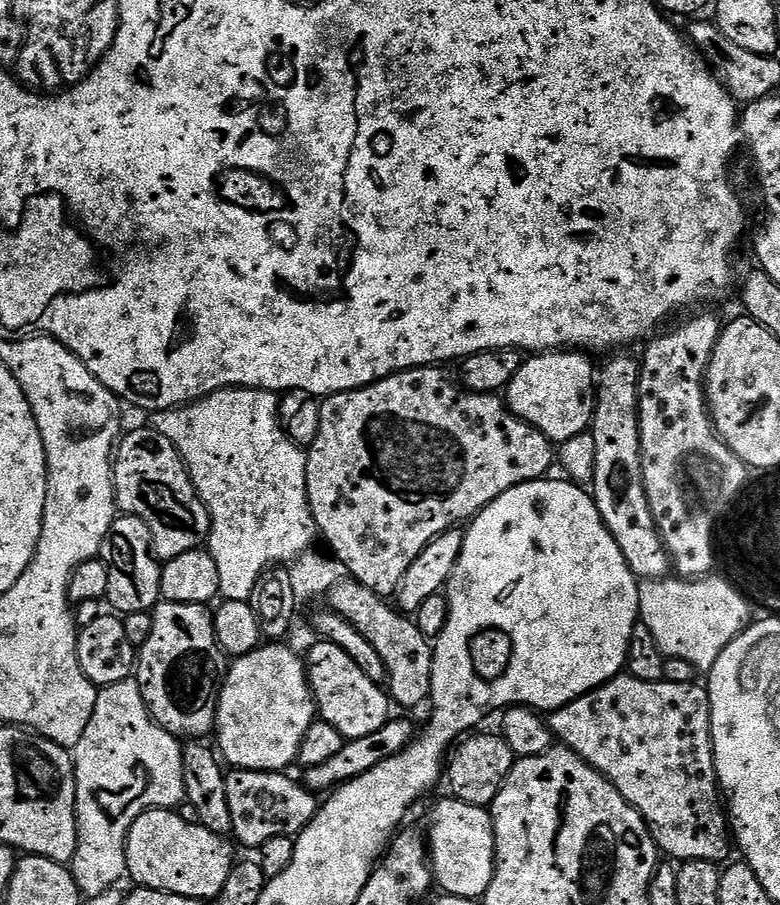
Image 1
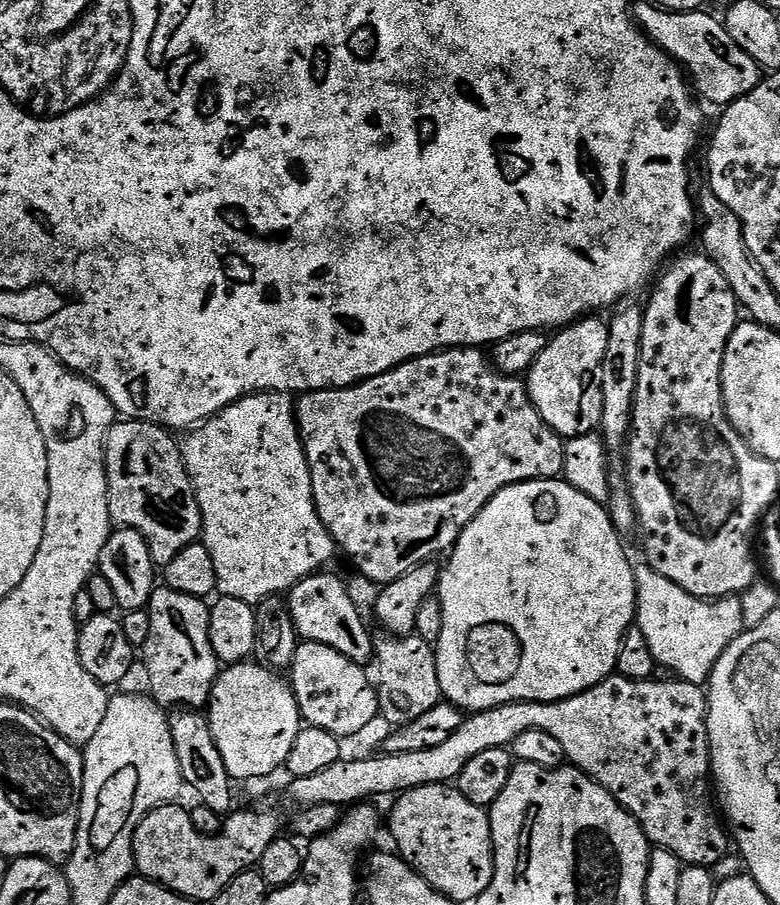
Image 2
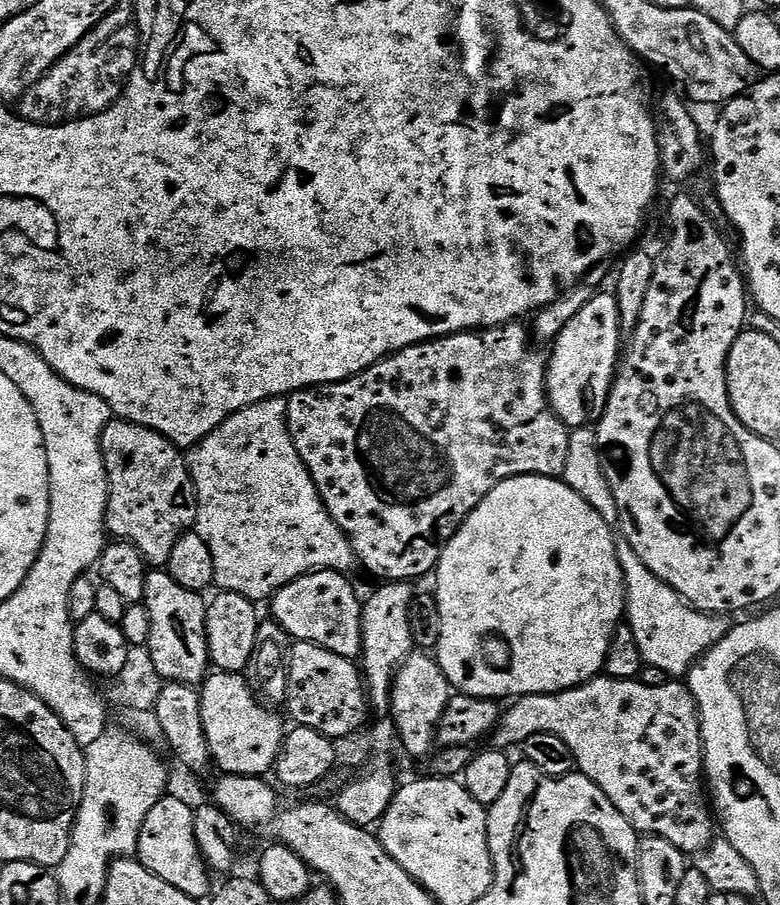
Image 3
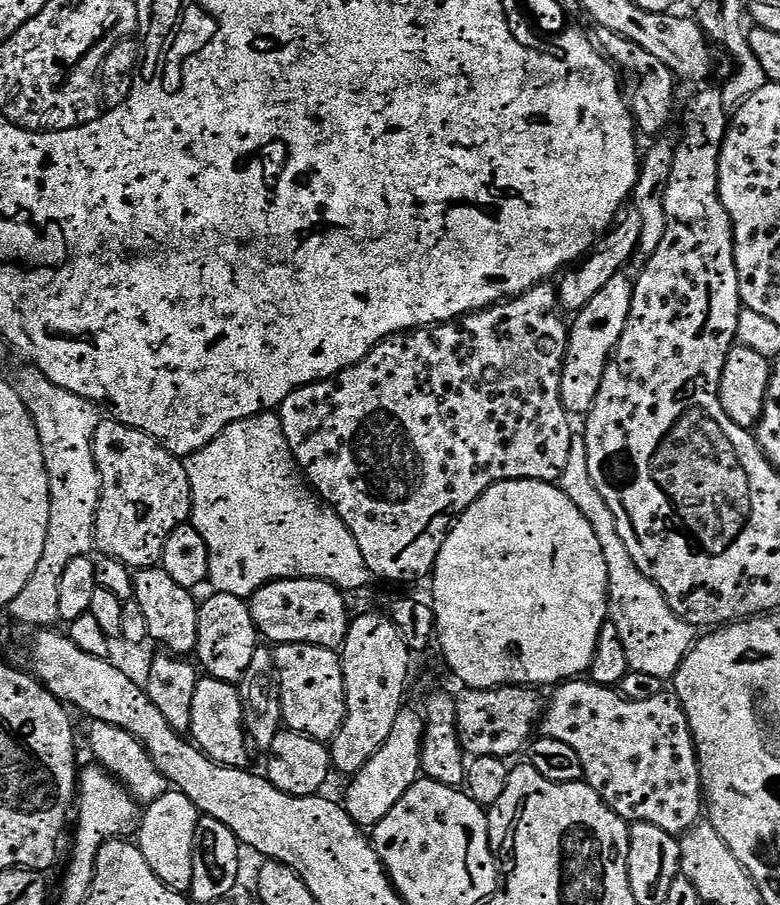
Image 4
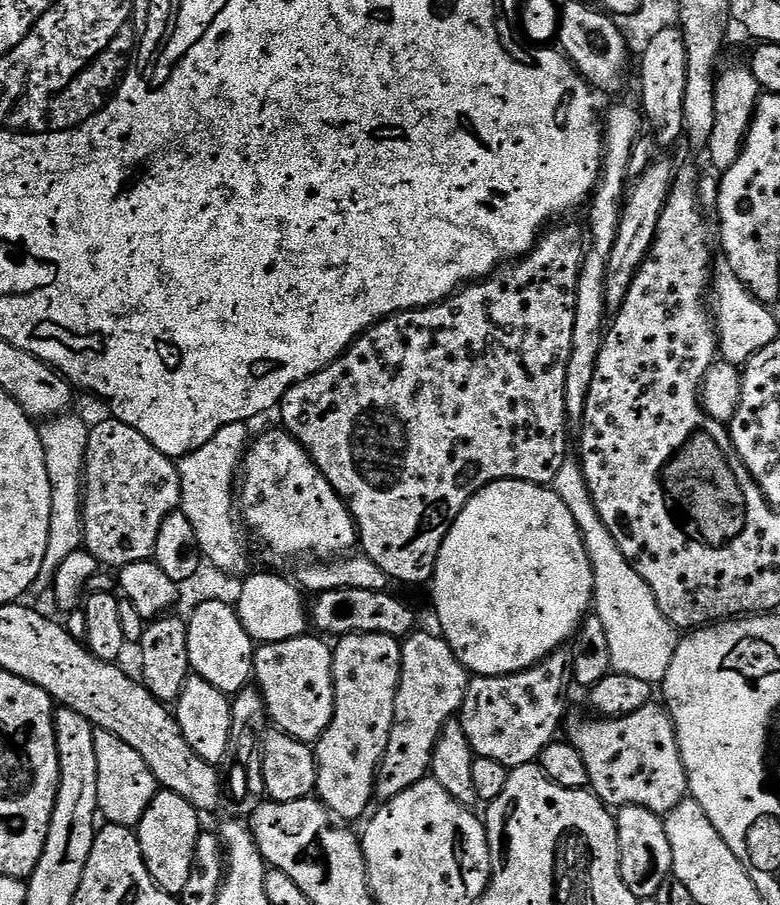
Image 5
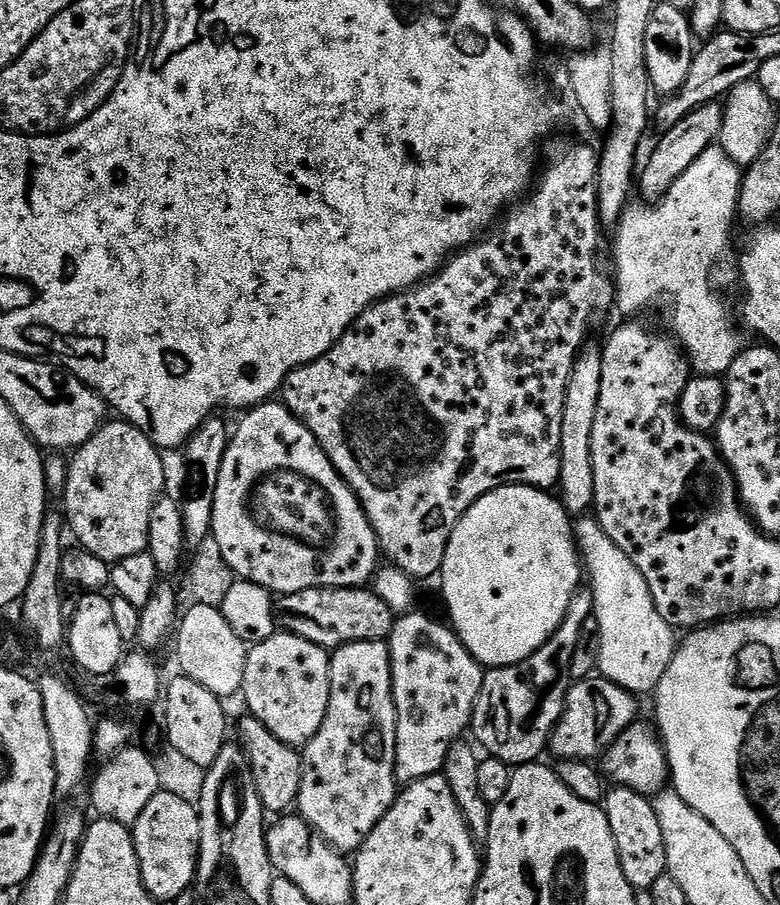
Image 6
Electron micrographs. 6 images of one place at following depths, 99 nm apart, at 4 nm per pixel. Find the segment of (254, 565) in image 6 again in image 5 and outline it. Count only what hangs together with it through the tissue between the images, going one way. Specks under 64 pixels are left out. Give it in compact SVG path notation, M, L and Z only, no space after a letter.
M264 432L251 441L244 457L242 475L238 480L238 512L243 527L253 541L257 540L276 560L304 558L336 558L348 554L358 544L356 521L348 513L345 504L334 486L318 470L310 454L288 432Z

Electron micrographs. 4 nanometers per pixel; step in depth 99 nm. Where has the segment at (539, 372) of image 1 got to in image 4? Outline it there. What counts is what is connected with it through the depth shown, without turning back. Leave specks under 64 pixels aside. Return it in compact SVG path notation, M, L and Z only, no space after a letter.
M627 271L614 274L604 288L581 309L569 327L567 354L564 356L563 377L560 379L560 397L569 415L584 416L592 408L604 377L608 359L621 340L628 321L633 298L633 279Z

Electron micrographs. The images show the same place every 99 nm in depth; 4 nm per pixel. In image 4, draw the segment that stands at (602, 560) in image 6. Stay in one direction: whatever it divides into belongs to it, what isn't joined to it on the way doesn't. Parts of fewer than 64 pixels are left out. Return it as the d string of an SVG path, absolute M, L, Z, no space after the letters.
M573 435L570 442L570 458L566 461L566 470L560 475L559 487L564 489L566 498L582 510L582 514L594 526L594 534L598 534L598 542L602 542L602 554L606 554L606 570L608 571L608 618L610 623L618 626L618 634L622 637L622 646L626 646L626 658L631 671L642 674L654 674L654 678L667 681L675 677L680 663L688 657L688 651L698 639L696 625L678 618L674 610L666 602L662 590L630 558L630 550L626 550L626 542L618 534L618 522L614 522L614 514L610 514L610 506L606 506L606 498L598 494L598 486L594 486L594 478L590 478L590 458L586 458L586 442L583 435Z

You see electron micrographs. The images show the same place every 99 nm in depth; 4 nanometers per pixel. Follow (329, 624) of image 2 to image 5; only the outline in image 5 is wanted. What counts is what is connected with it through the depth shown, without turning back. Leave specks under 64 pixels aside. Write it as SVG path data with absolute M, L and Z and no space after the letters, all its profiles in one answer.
M272 572L249 575L240 588L240 597L234 600L234 607L246 634L257 645L286 642L305 635L310 628L310 612L306 607L305 593L291 579L283 580Z

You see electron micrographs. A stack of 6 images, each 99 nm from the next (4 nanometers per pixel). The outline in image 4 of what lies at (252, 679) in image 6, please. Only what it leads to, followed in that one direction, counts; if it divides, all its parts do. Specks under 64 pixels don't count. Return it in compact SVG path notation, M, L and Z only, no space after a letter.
M281 644L275 649L276 676L280 680L283 727L315 740L331 741L348 717L346 686L339 655L313 644Z

